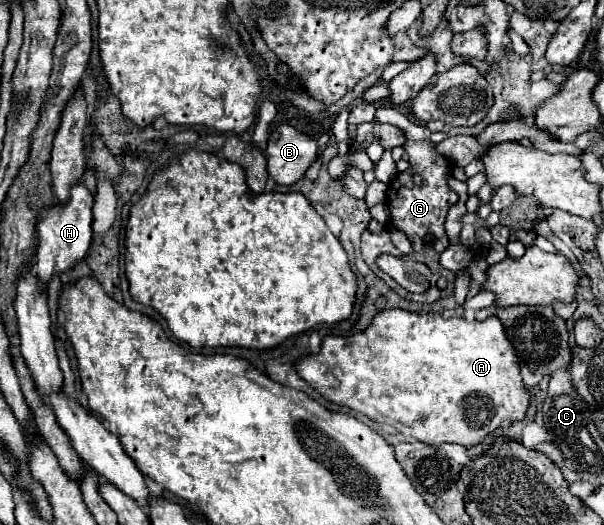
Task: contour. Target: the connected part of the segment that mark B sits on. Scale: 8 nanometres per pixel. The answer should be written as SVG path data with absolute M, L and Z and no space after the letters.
M279 125L269 135L265 157L269 175L279 185L293 185L317 159L317 141L291 125Z

